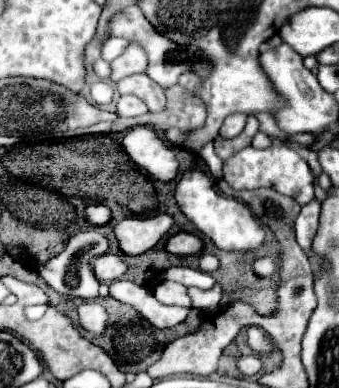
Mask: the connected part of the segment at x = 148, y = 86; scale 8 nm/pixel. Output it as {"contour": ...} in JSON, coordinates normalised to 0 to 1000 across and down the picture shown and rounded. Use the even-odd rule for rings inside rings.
{"contour":[[[369,198],[345,214],[345,235],[357,245],[398,245],[422,255],[440,286],[469,291],[487,281],[487,240],[481,229],[440,198]]]}

